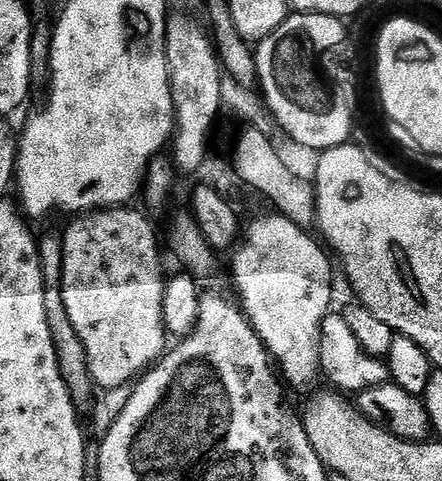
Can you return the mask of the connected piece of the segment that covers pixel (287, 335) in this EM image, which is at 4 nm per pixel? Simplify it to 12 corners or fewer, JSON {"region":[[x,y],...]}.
{"region":[[282,215],[260,217],[234,284],[283,379],[321,369],[331,253]]}

